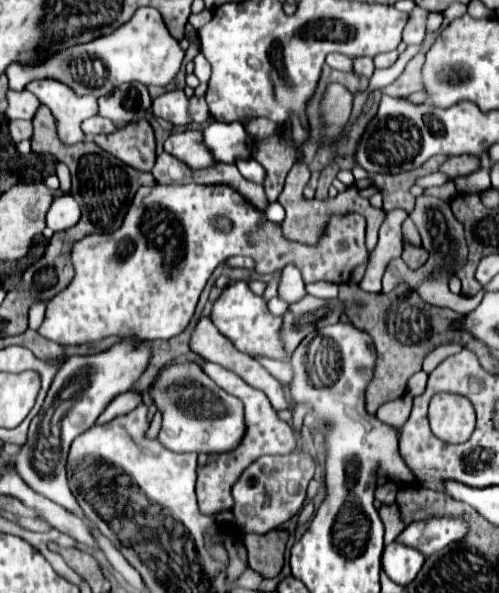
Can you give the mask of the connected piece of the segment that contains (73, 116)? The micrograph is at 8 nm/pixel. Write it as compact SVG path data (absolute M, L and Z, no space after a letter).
M53 79L31 81L27 89L39 99L39 103L51 109L57 123L57 135L63 145L75 145L85 139L85 133L81 131L81 121L97 115L95 97L77 95L71 87Z

